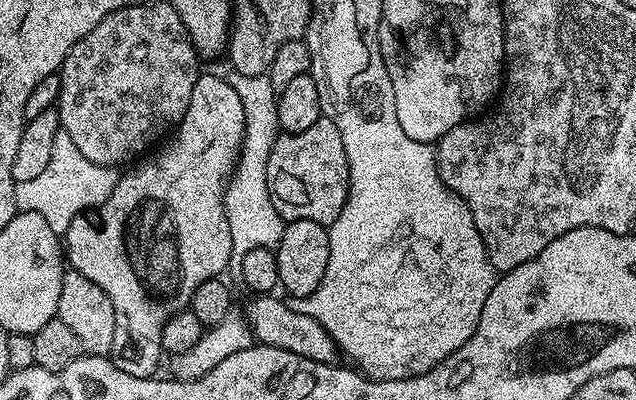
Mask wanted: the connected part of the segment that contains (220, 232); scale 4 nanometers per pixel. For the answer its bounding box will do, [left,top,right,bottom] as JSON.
[63,72,243,377]

